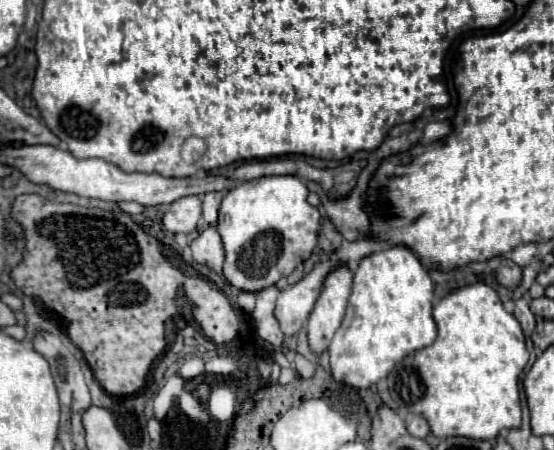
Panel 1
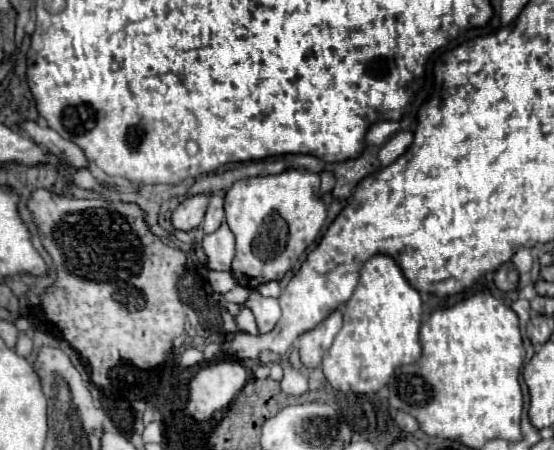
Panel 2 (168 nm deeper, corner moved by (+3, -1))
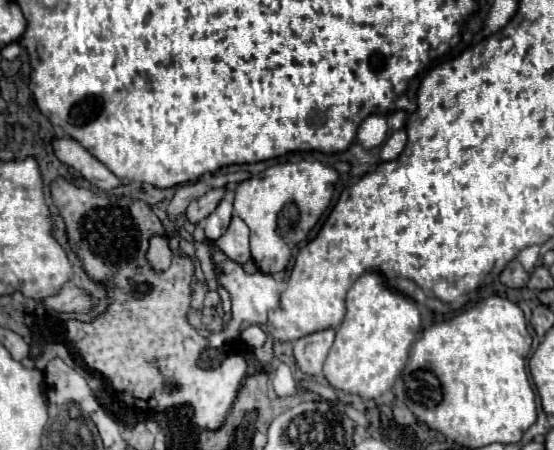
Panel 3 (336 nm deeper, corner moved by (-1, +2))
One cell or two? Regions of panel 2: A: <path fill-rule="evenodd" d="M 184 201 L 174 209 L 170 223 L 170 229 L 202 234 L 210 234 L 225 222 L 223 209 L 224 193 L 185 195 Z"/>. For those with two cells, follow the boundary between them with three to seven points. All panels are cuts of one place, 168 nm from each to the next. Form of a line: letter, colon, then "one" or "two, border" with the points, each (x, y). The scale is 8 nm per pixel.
A: two, border (209, 196), (204, 213), (199, 229)

